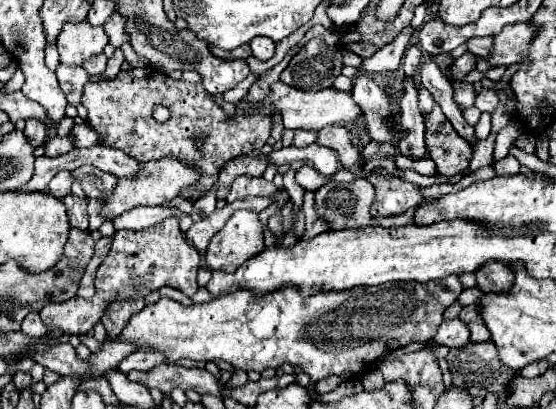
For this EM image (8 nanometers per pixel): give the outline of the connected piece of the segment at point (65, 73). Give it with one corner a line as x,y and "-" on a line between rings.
60,63
60,67
56,69
56,77
60,81
62,91
66,93
68,103
78,107
82,103
84,85
90,81
90,75
86,73
86,69
84,67
68,67
68,65

